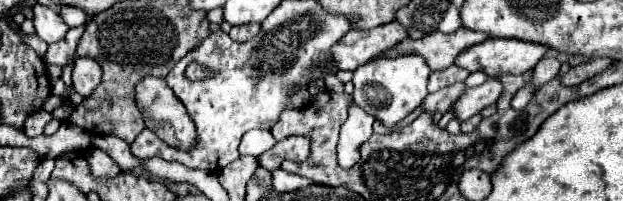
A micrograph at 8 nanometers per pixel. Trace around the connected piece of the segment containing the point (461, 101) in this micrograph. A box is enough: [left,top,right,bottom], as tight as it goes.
[452,78,502,122]

